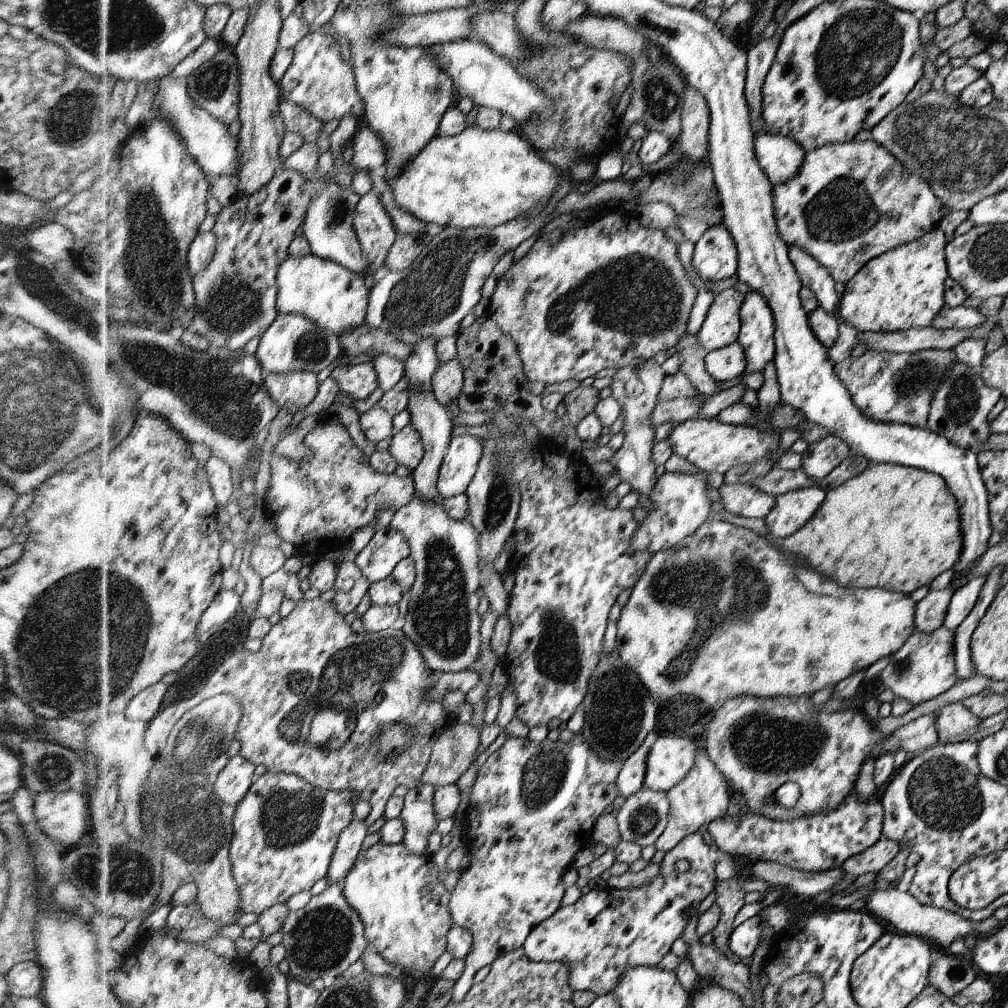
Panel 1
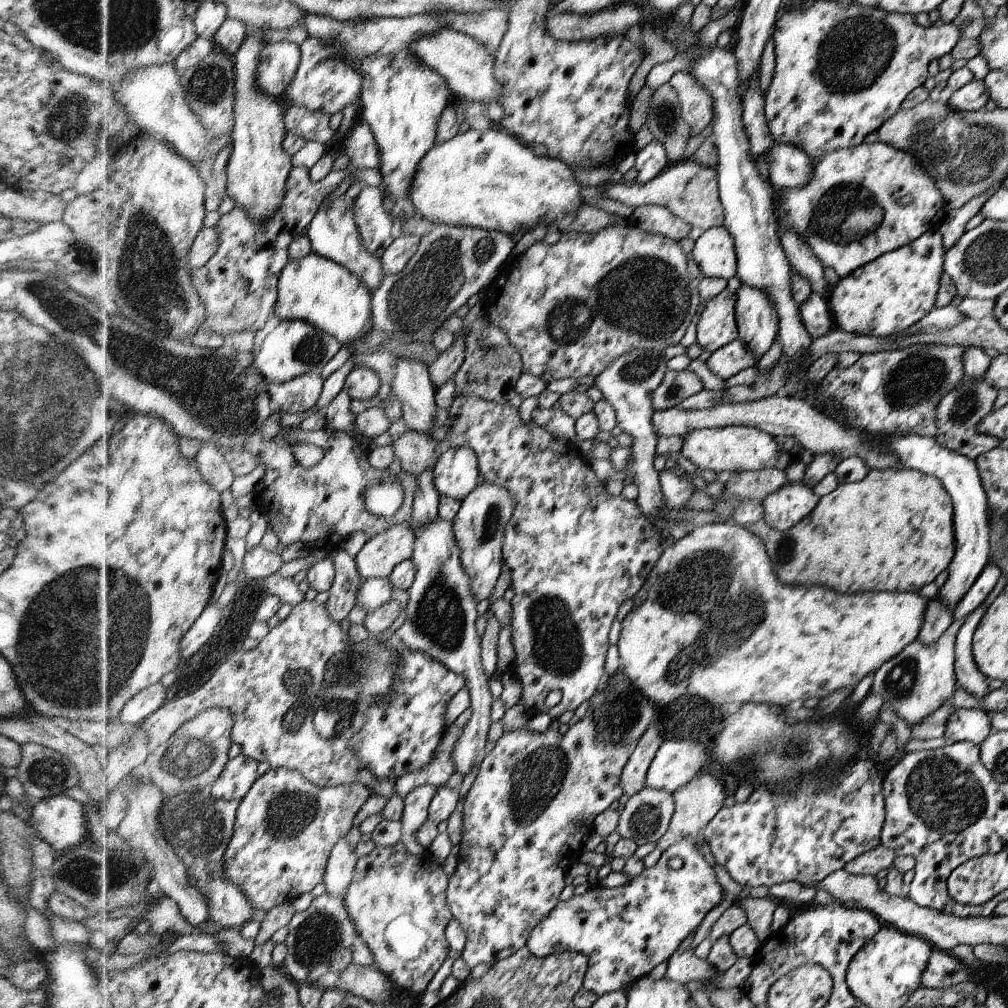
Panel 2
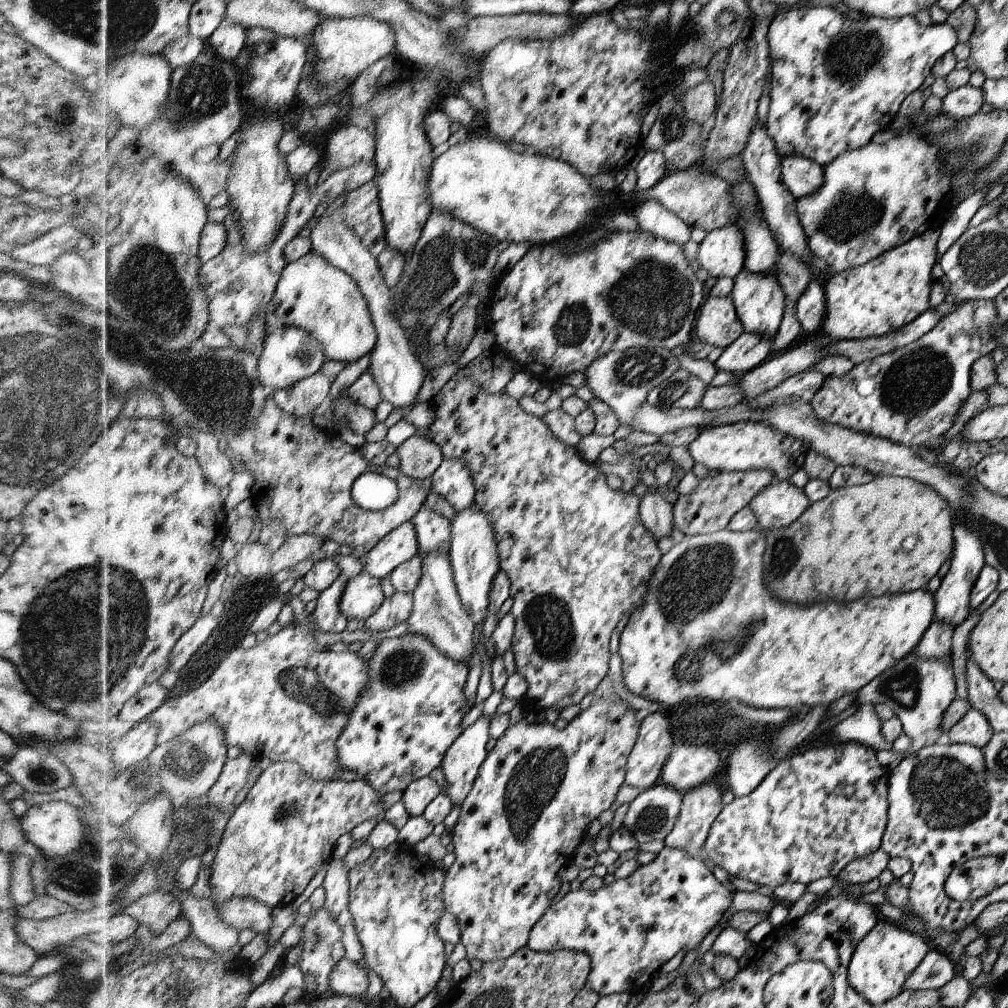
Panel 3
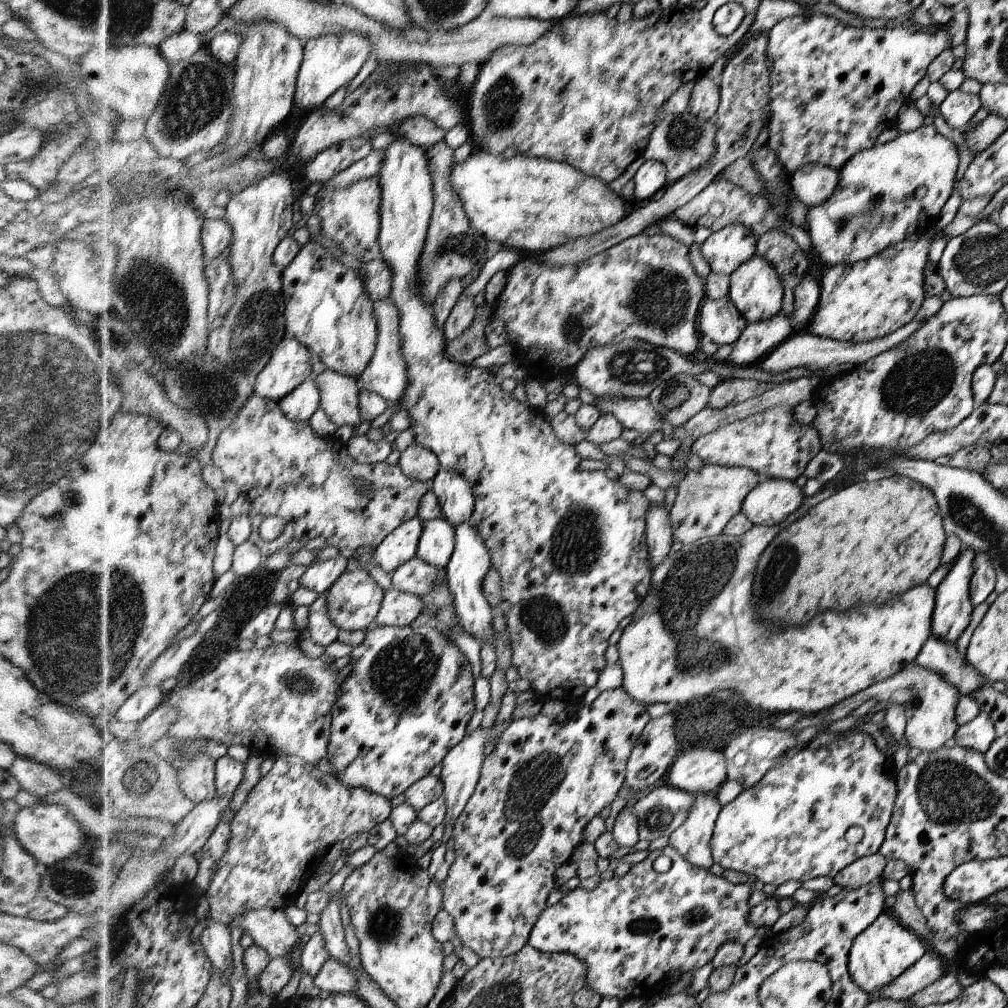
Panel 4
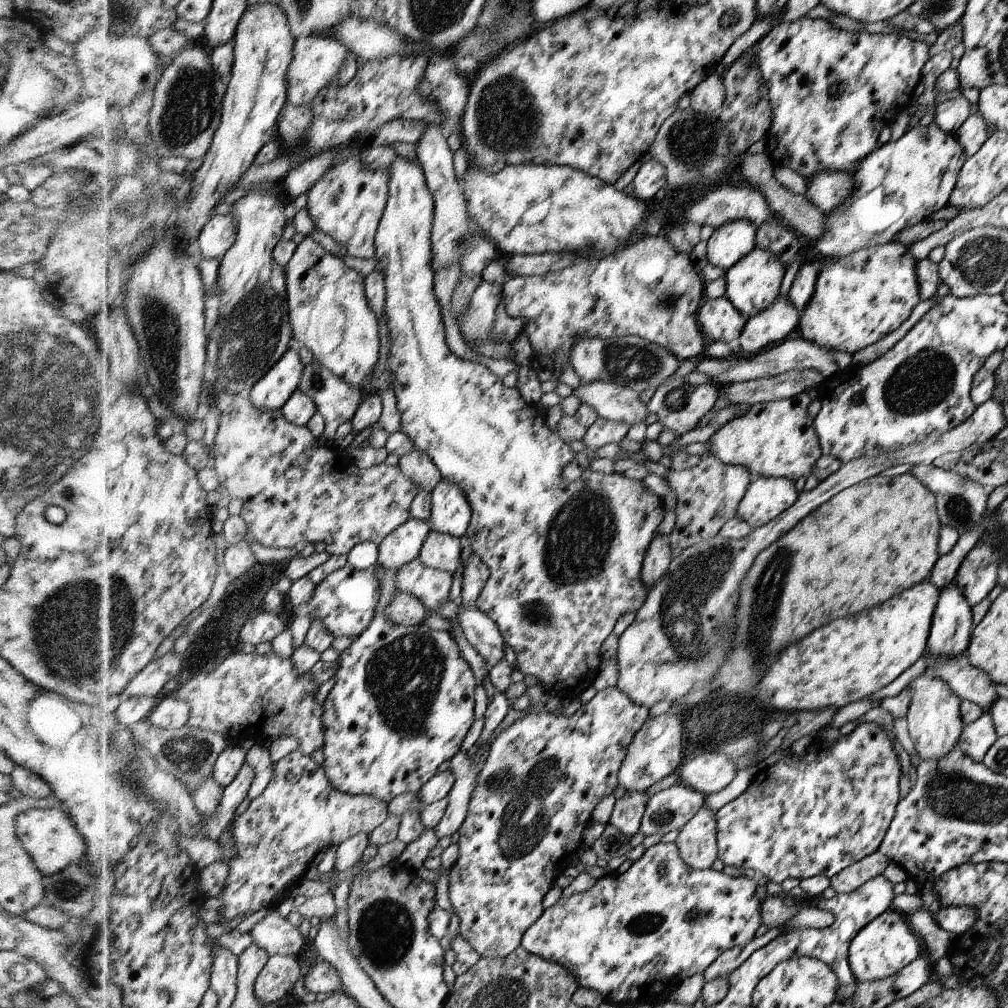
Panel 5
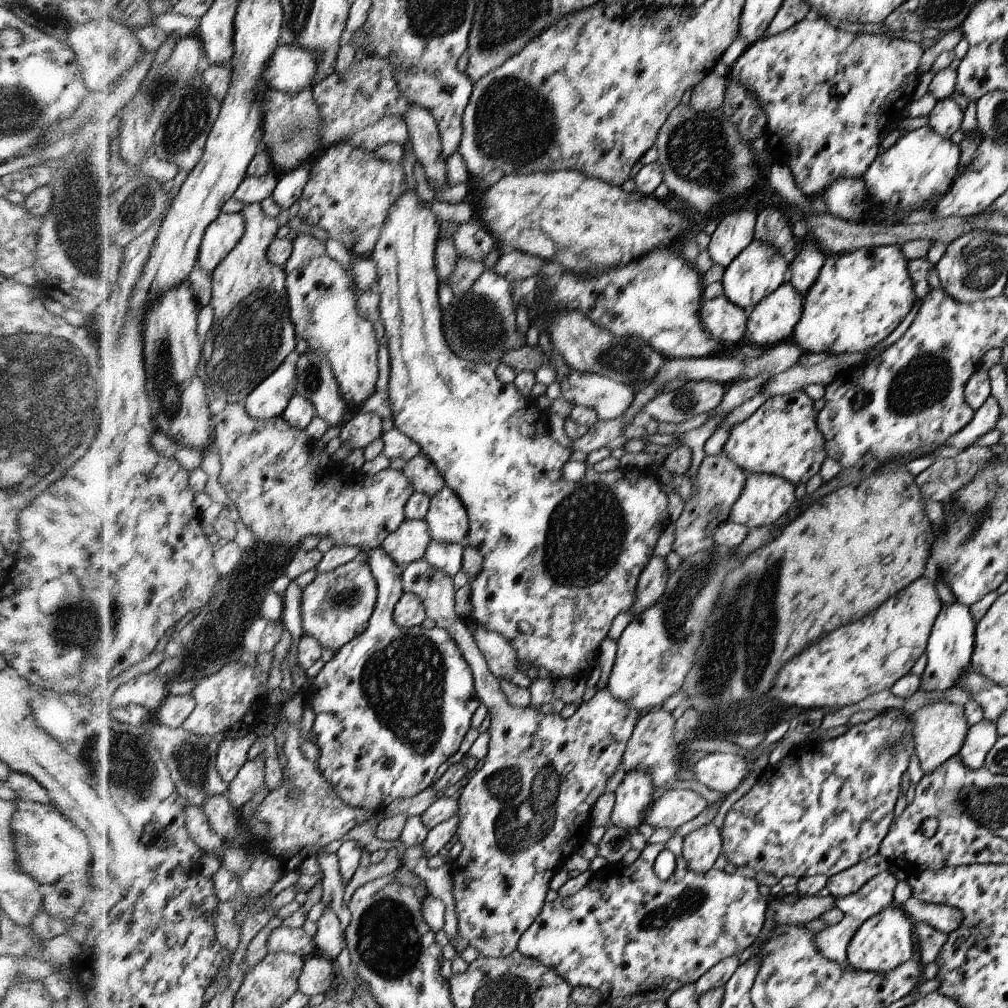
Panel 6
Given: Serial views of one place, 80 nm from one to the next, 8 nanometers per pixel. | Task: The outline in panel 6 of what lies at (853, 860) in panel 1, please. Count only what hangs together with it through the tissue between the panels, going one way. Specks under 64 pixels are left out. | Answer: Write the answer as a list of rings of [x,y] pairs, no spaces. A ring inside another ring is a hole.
[[[877,853],[871,858],[858,862],[851,869],[844,870],[843,873],[836,874],[835,877],[828,879],[825,888],[828,889],[832,897],[848,897],[863,889],[872,878],[889,868],[890,864],[887,859]]]

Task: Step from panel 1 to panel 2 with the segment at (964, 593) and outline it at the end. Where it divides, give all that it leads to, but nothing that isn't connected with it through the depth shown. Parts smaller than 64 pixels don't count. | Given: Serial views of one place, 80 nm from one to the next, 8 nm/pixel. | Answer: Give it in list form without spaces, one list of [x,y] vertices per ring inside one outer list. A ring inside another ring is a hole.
[[[988,565],[983,573],[980,574],[979,579],[972,586],[971,590],[962,600],[959,606],[956,606],[953,611],[953,620],[960,620],[964,616],[971,614],[978,606],[981,606],[989,596],[990,592],[994,590],[994,586],[1000,580],[1001,571],[997,565]]]

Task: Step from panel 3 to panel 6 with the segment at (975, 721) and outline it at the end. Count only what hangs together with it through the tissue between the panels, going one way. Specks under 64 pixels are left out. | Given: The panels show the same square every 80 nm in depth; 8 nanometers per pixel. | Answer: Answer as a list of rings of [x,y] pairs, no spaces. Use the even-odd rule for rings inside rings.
[[[983,719],[977,724],[970,725],[970,733],[967,735],[967,741],[964,742],[960,755],[964,762],[972,766],[974,770],[979,770],[986,766],[987,755],[999,741],[998,727],[994,722]]]

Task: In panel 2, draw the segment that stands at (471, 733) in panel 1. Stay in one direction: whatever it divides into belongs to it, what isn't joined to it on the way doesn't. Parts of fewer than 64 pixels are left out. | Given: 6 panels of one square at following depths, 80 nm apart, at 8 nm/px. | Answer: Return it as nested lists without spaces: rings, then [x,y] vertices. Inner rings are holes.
[[[455,723],[448,728],[448,733],[443,739],[442,745],[439,747],[438,752],[435,754],[435,761],[429,766],[424,766],[424,769],[418,772],[412,772],[408,776],[402,776],[393,788],[397,790],[397,795],[402,799],[406,797],[408,792],[412,792],[418,786],[430,784],[432,786],[440,787],[444,785],[454,774],[454,744],[462,738],[464,734],[464,727],[457,726]]]

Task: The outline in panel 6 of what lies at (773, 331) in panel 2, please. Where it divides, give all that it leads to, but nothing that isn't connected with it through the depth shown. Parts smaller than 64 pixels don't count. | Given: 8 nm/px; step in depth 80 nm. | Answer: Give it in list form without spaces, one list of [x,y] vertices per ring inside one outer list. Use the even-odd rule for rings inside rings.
[[[754,240],[751,245],[725,269],[724,277],[721,280],[724,295],[726,295],[732,303],[735,303],[736,306],[742,307],[750,316],[750,312],[752,312],[765,297],[775,293],[775,291],[784,284],[784,274],[786,274],[786,270],[789,268],[789,264],[783,255],[784,254],[776,250],[772,244]]]

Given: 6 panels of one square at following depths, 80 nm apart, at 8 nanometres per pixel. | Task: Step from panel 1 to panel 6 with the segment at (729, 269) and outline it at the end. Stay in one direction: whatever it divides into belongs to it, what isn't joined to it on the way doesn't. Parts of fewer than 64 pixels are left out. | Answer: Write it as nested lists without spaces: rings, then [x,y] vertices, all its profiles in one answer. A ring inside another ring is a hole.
[[[750,206],[722,218],[708,243],[708,254],[714,265],[726,269],[751,245],[755,240],[757,214],[756,208]]]

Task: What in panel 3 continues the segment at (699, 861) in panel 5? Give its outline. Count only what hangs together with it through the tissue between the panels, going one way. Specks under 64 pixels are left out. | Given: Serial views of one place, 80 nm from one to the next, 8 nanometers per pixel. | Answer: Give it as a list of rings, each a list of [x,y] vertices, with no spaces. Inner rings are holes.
[[[704,782],[684,793],[680,814],[672,832],[664,840],[665,846],[682,848],[692,856],[703,857],[704,842],[722,809],[722,794],[712,782]]]

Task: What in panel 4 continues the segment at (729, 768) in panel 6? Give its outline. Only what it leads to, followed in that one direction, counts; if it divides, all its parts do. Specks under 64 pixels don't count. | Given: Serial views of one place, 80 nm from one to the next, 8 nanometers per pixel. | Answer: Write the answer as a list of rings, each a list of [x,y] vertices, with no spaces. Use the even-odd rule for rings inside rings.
[[[686,750],[679,752],[664,777],[664,782],[668,786],[698,795],[699,793],[718,792],[718,787],[727,781],[727,760],[723,752],[718,750]]]

